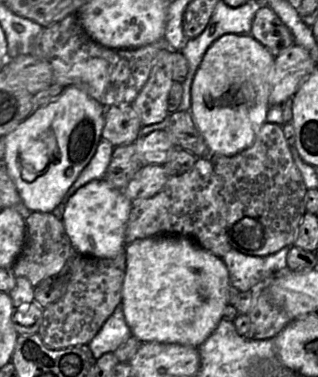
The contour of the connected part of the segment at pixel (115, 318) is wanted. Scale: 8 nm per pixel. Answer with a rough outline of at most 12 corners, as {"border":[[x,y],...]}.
{"border":[[118,305],[87,345],[98,360],[131,336]]}

